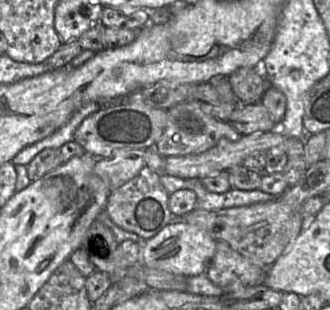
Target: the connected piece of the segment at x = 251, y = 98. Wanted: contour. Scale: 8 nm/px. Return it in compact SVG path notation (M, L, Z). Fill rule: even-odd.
M240 67L229 75L235 95L245 105L261 103L264 94L264 79L253 67Z

